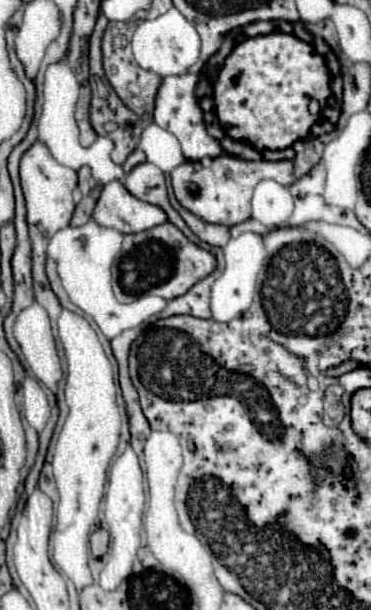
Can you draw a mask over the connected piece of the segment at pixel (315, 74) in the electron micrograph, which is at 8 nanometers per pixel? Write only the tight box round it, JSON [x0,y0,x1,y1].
[213,32,331,150]

